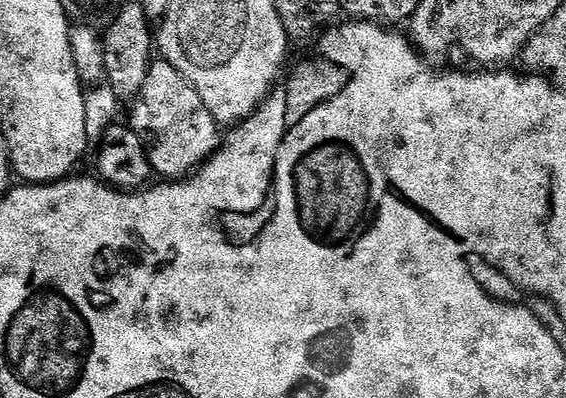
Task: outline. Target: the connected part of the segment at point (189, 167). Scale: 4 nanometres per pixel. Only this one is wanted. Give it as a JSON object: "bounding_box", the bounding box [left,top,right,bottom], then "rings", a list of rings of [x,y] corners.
{"bounding_box":[130,57,222,181],"rings":[[[163,57],[153,62],[139,95],[131,100],[130,107],[132,131],[138,133],[144,142],[146,157],[161,180],[180,181],[193,174],[222,142],[221,128],[210,109],[206,109],[202,97],[198,97],[186,77],[182,77],[182,73],[178,73],[178,69]]]}

